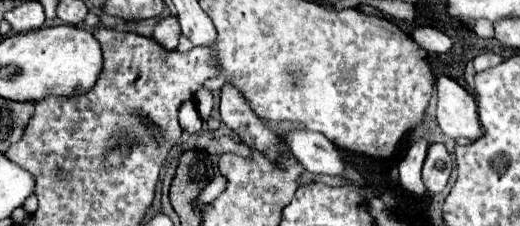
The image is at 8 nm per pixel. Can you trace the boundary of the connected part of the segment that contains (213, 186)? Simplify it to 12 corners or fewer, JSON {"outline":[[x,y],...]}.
{"outline":[[216,176],[196,198],[196,204],[216,200],[226,186],[226,178]]}

